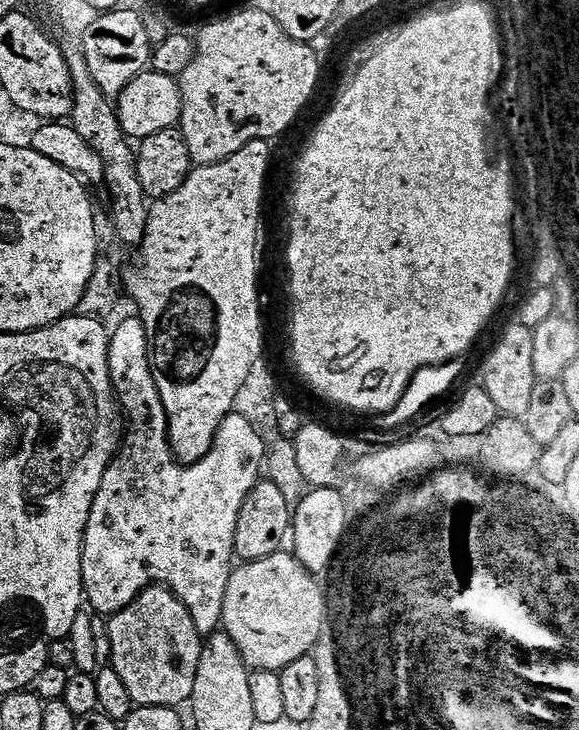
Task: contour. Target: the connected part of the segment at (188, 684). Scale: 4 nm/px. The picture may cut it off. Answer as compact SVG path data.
M149 586L130 606L115 612L106 627L112 651L110 667L130 690L133 705L176 708L183 700L191 701L202 637L174 593L163 586Z

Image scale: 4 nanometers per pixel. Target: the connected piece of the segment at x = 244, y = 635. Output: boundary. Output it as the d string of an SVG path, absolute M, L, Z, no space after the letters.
M288 550L270 554L268 558L250 560L233 567L226 586L223 631L238 646L240 656L252 670L279 672L290 662L309 655L326 628L326 596L313 576Z

